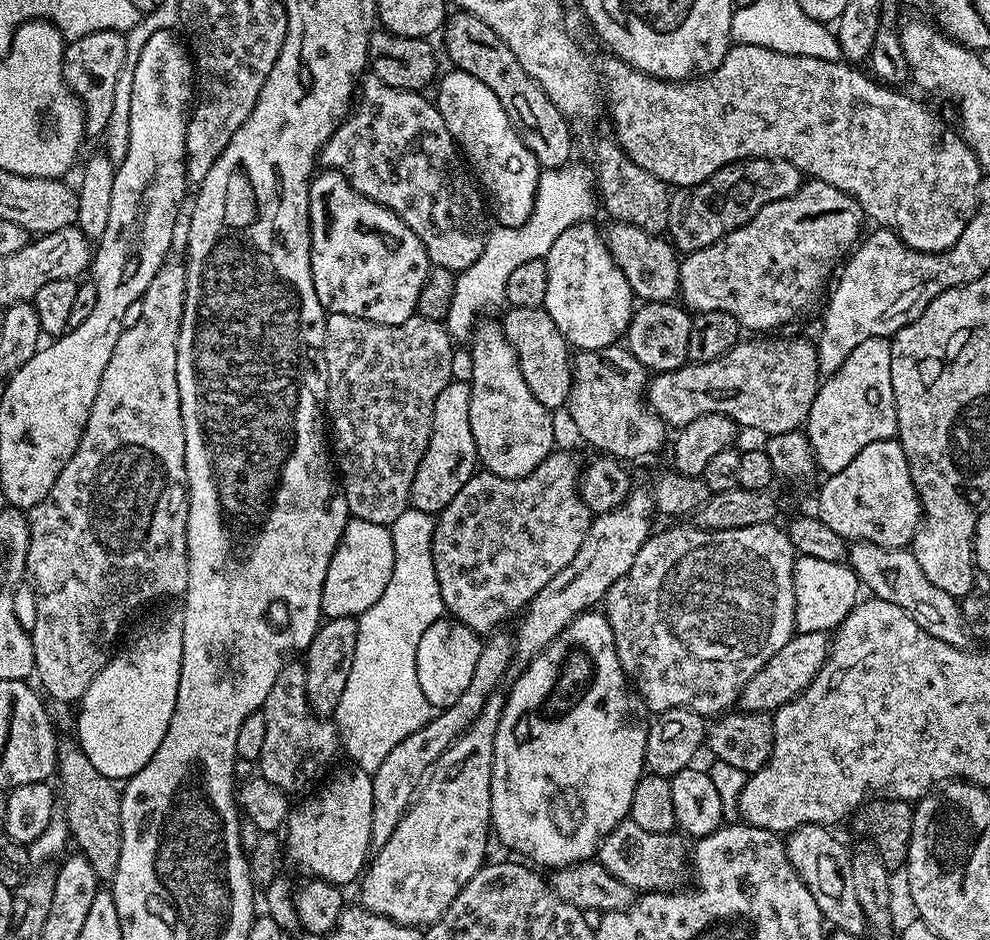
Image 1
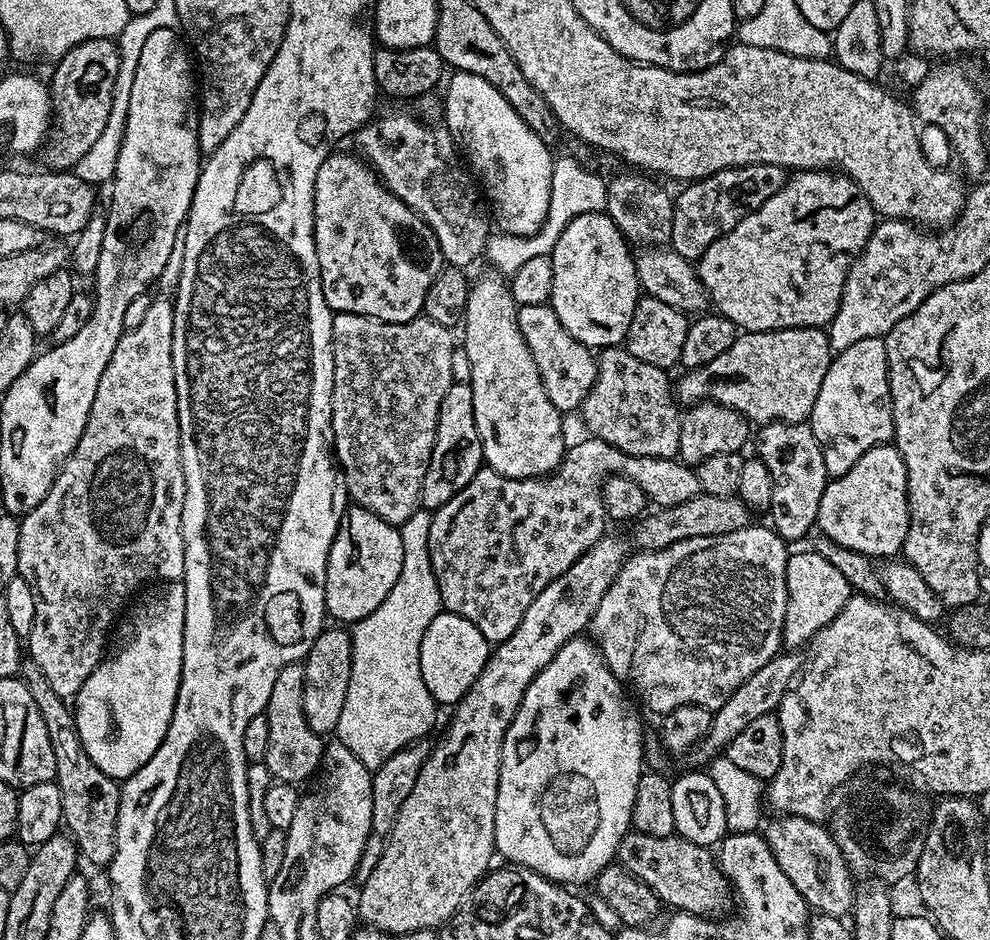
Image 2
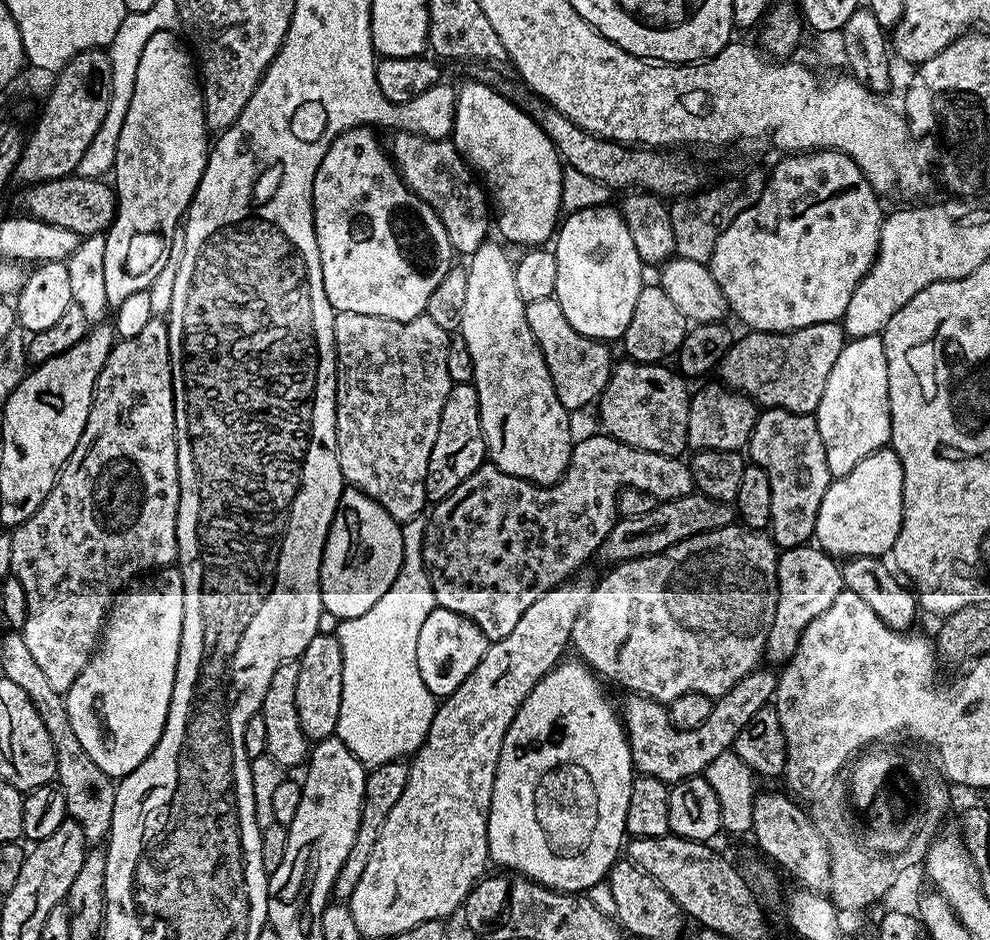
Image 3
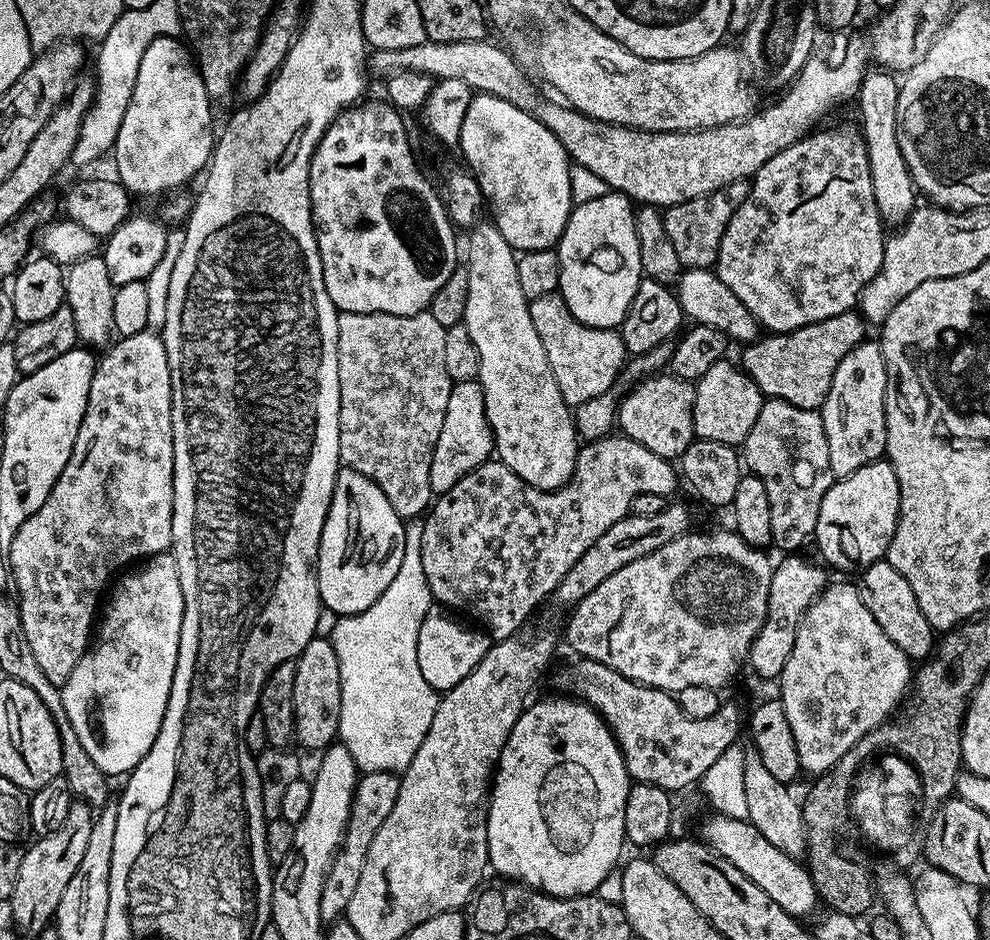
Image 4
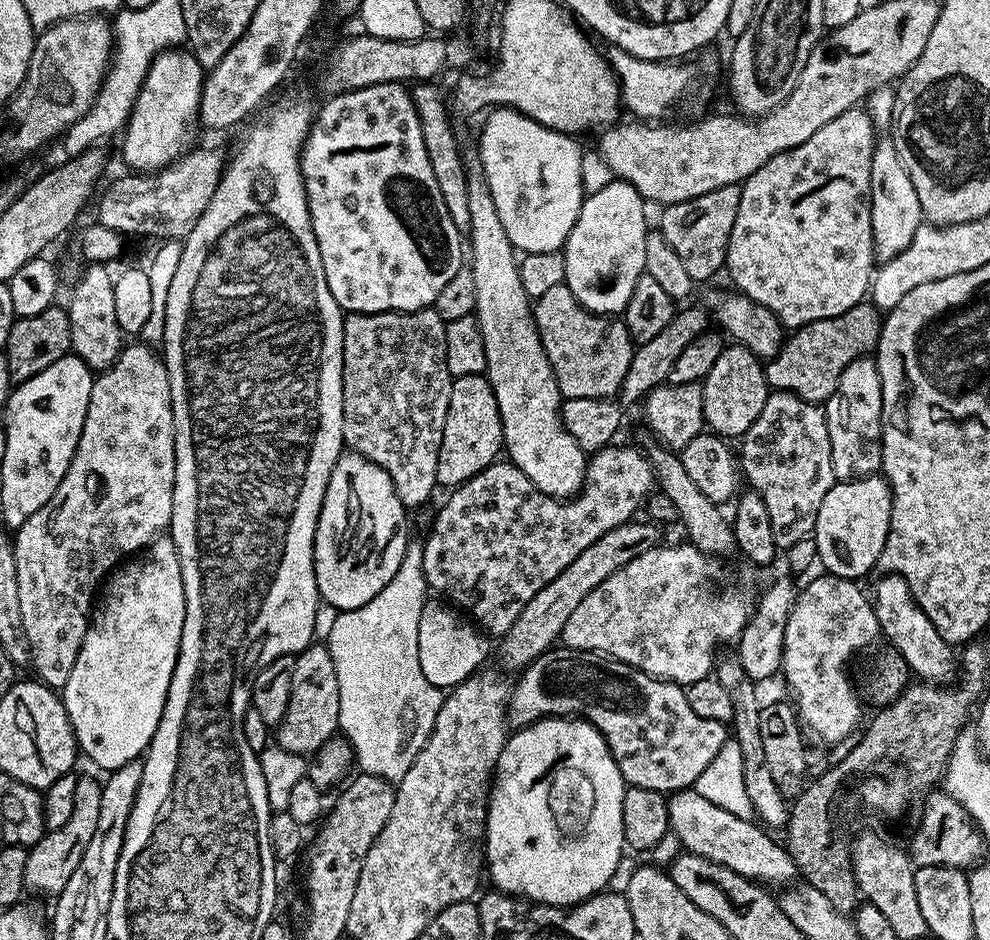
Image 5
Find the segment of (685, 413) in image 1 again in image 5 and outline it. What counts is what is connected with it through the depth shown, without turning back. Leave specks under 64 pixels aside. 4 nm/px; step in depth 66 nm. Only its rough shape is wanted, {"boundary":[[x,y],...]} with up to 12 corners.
{"boundary":[[881,309],[795,329],[764,364],[769,389],[823,405],[880,341]]}

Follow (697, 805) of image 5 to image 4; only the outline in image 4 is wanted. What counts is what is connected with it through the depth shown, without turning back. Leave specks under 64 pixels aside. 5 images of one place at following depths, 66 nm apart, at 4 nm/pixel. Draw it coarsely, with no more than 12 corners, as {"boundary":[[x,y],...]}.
{"boundary":[[712,814],[698,836],[786,914],[818,897],[807,867],[748,819]]}

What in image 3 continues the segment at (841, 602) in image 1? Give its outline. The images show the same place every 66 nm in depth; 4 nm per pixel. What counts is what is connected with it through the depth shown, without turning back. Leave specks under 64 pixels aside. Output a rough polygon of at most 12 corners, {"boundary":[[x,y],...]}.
{"boundary":[[819,546],[777,555],[764,660],[783,666],[802,630],[845,591]]}

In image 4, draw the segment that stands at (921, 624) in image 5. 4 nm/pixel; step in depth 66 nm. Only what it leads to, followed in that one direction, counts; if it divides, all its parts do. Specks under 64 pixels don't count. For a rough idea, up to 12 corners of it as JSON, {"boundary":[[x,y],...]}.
{"boundary":[[875,560],[860,597],[909,660],[927,661],[938,636],[910,582]]}

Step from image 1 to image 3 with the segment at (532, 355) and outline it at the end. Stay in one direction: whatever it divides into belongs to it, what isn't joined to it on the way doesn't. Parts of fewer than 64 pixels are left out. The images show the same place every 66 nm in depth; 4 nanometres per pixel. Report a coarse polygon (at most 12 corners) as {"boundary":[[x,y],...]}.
{"boundary":[[555,296],[525,304],[564,408],[599,401],[607,343],[578,334]]}

